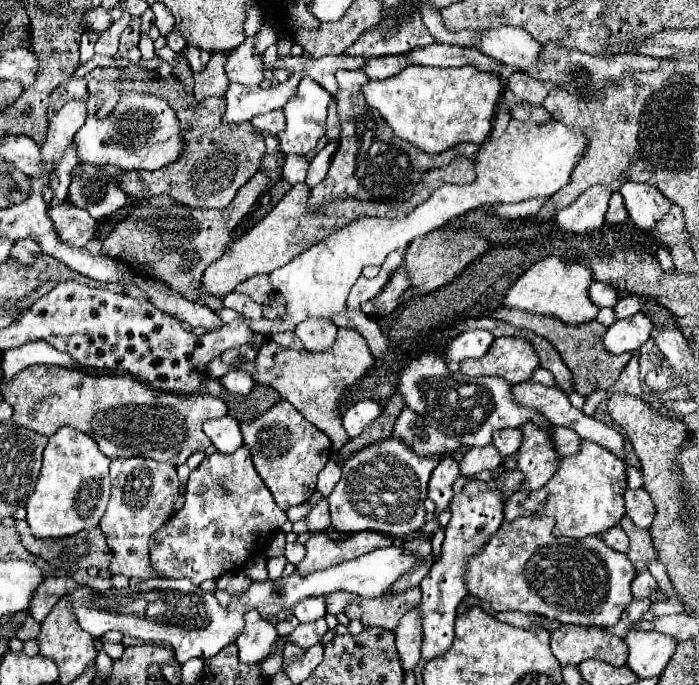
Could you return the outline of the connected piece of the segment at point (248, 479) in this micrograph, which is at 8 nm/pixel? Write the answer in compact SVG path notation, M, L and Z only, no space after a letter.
M241 446L233 454L211 454L197 470L191 472L185 486L183 508L153 534L151 540L151 564L167 578L189 578L193 584L201 584L209 578L219 578L225 572L237 572L243 568L251 554L259 554L269 544L271 536L285 524L287 514L275 504L269 488L253 468L251 454Z

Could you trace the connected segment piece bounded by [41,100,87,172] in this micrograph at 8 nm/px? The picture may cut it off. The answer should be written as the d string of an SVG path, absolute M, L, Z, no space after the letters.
M69 100L51 120L47 130L47 140L41 148L43 156L43 170L51 172L53 162L61 152L71 144L75 132L83 126L87 118L87 104L85 100Z

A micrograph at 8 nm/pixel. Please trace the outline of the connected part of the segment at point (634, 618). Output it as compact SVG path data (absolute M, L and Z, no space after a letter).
M639 598L631 600L631 604L627 606L627 612L629 612L629 618L631 618L631 628L635 628L635 624L641 622L641 614L645 614L647 610L649 610L647 600L639 600Z

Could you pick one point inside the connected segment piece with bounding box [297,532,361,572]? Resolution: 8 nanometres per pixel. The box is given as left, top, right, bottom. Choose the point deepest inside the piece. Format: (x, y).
(321, 552)

